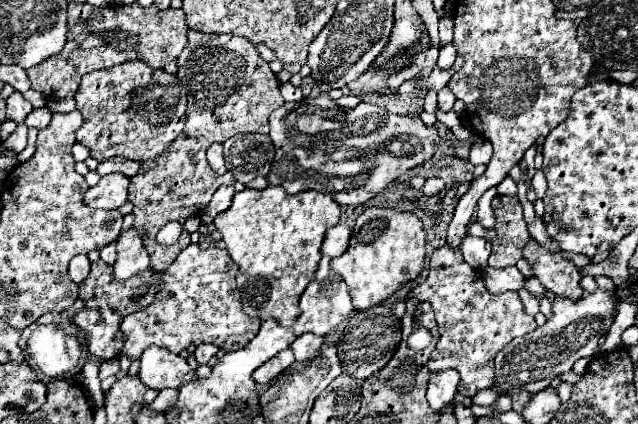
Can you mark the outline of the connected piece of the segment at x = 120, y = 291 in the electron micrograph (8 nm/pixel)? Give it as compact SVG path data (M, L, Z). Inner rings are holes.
M95 261L91 263L91 273L89 277L79 283L79 297L85 299L85 307L73 317L73 321L83 329L85 333L85 343L87 349L97 355L101 361L103 359L113 359L119 355L121 345L123 345L123 335L119 333L119 323L123 321L123 317L127 313L137 311L141 305L151 303L153 295L157 291L157 281L161 277L161 273L147 269L147 273L143 273L143 277L135 277L127 283L117 283L111 277L113 269L111 265L103 263L103 261Z

